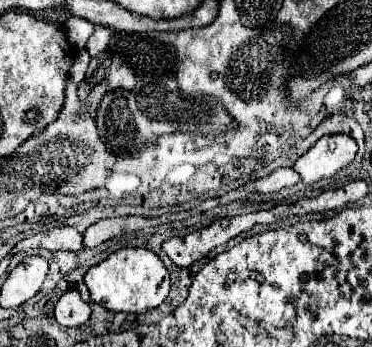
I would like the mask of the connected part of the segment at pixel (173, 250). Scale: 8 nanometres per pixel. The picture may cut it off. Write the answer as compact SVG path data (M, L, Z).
M279 204L279 206L273 206L271 210L263 210L263 212L239 214L239 216L233 216L233 218L219 218L219 220L215 220L213 224L209 224L207 228L201 228L201 230L197 230L197 232L191 232L191 234L187 234L187 236L183 236L183 238L181 238L181 236L175 236L175 238L165 240L165 242L163 242L163 252L173 260L175 266L189 266L189 264L193 264L193 262L201 260L203 256L207 256L207 252L209 252L211 248L225 244L227 240L239 236L241 232L253 228L255 224L273 224L273 222L279 222L279 220L283 220L285 216L293 214L295 210L297 210L297 204L291 204L291 206L289 206L289 204Z

